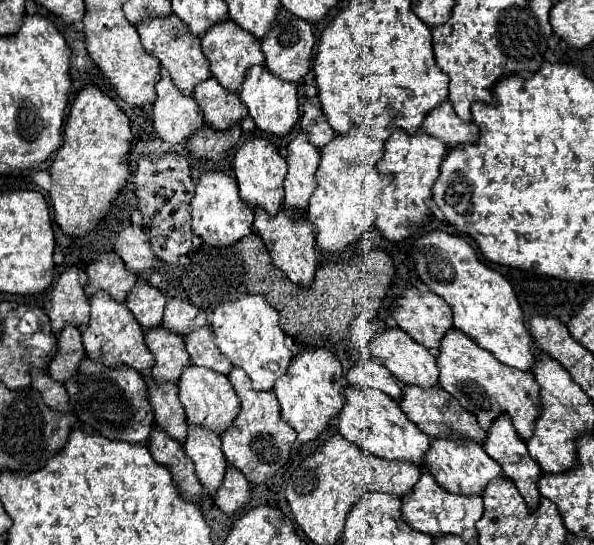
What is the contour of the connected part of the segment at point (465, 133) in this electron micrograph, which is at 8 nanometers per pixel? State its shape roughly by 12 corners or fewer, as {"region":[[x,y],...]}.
{"region":[[450,100],[422,124],[448,148],[478,140],[478,126],[456,116]]}

